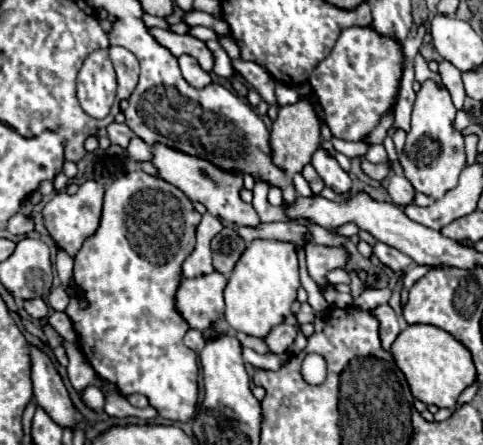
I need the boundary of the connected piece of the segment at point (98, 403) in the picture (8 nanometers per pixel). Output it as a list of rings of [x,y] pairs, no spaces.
[[[95,385],[85,387],[85,389],[81,391],[81,399],[83,399],[83,403],[85,403],[91,411],[95,411],[95,413],[101,413],[101,411],[103,411],[105,397],[103,397],[103,393],[101,393]]]

